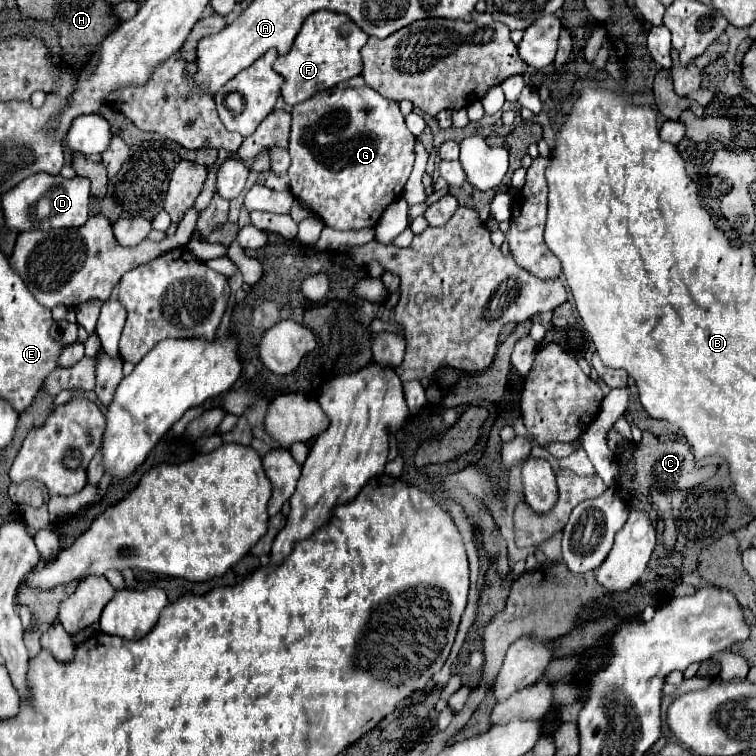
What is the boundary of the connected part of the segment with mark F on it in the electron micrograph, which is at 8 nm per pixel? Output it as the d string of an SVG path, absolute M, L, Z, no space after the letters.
M315 11L309 15L295 37L295 43L287 55L275 59L273 69L283 75L285 83L281 87L281 95L285 103L297 105L307 101L317 91L331 89L333 85L347 81L361 73L361 47L367 43L369 35L365 35L347 15L333 13L333 11Z

